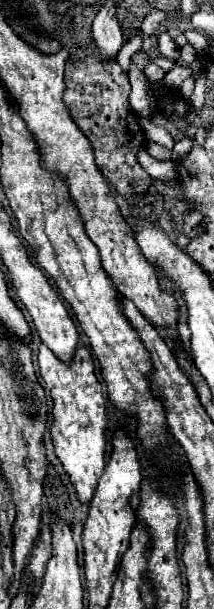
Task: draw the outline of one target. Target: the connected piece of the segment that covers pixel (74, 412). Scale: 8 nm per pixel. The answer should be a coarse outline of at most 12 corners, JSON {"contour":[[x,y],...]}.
{"contour":[[43,342],[51,438],[81,502],[105,468],[105,400],[89,350]]}

